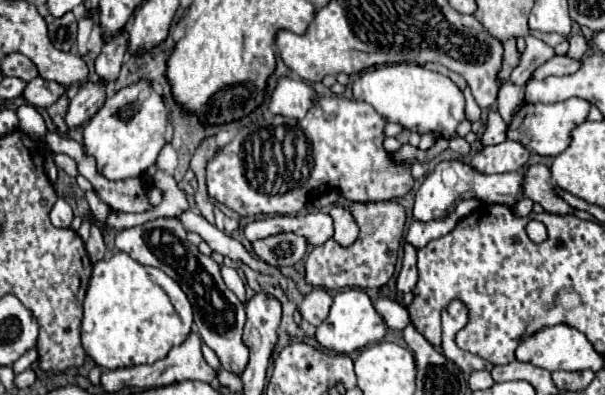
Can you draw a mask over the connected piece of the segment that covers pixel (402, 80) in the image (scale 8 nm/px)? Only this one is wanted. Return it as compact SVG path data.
M416 63L370 67L358 75L352 85L352 93L356 101L370 103L386 121L400 123L404 129L420 135L430 131L436 137L450 139L460 121L464 121L462 91L448 77L428 71Z

